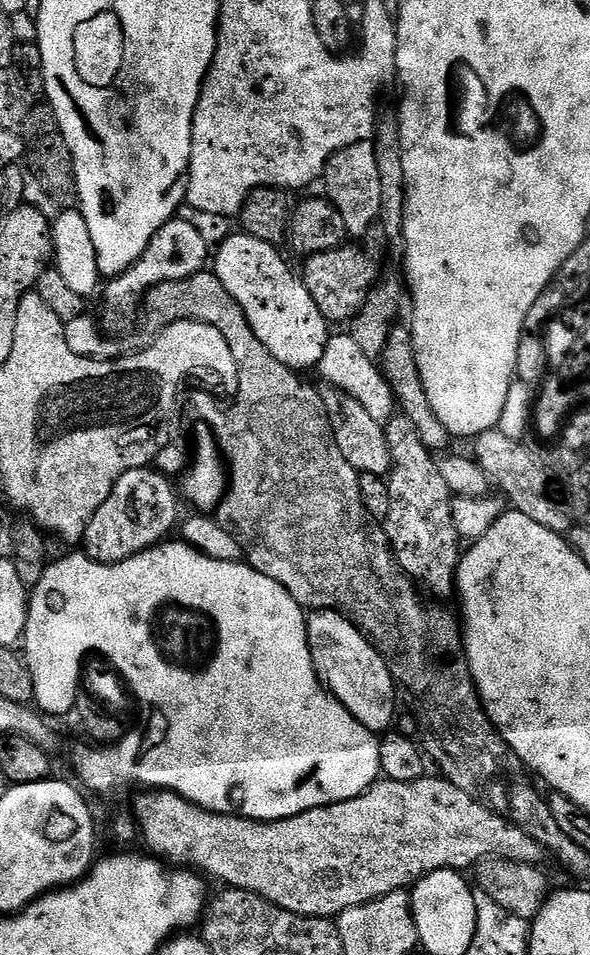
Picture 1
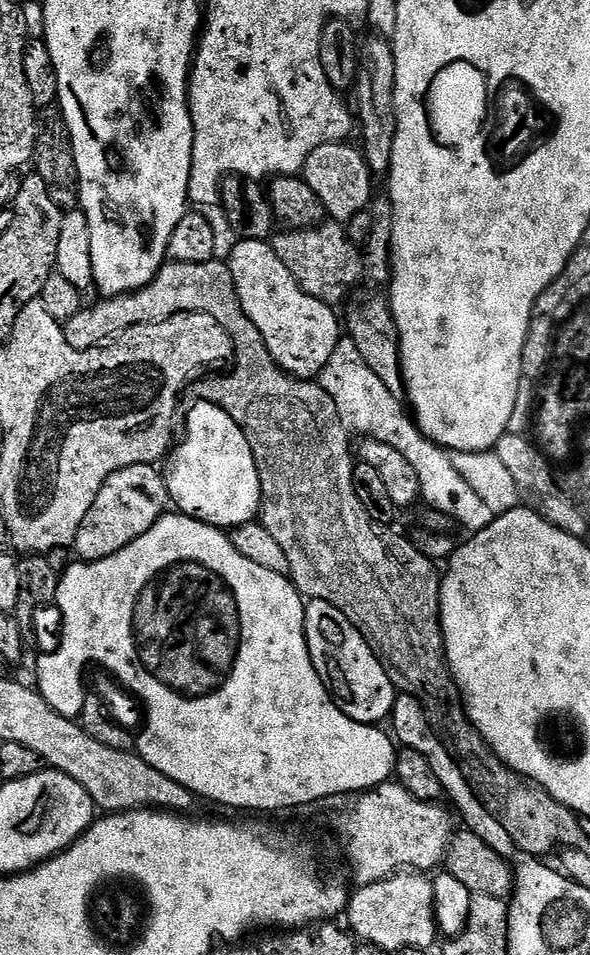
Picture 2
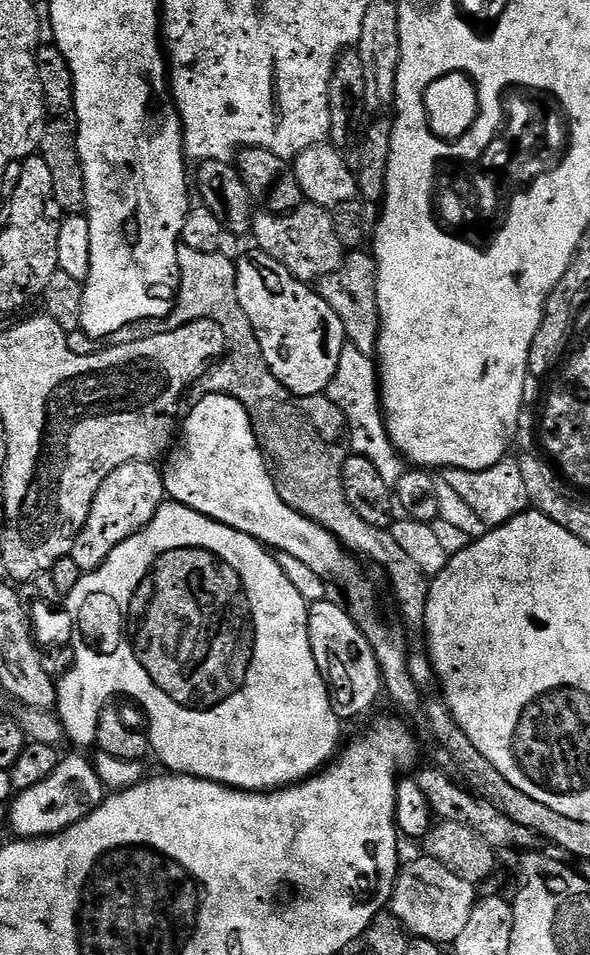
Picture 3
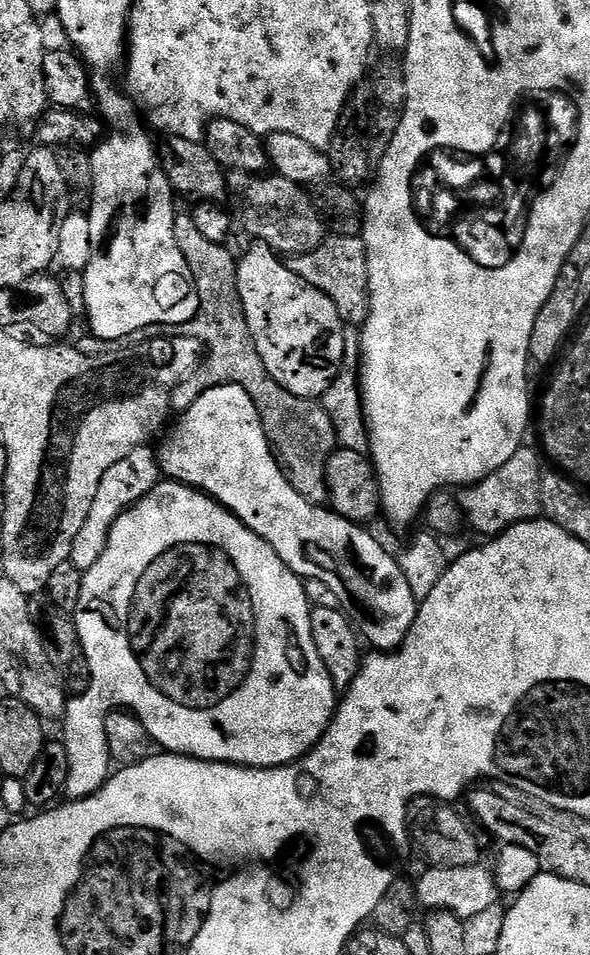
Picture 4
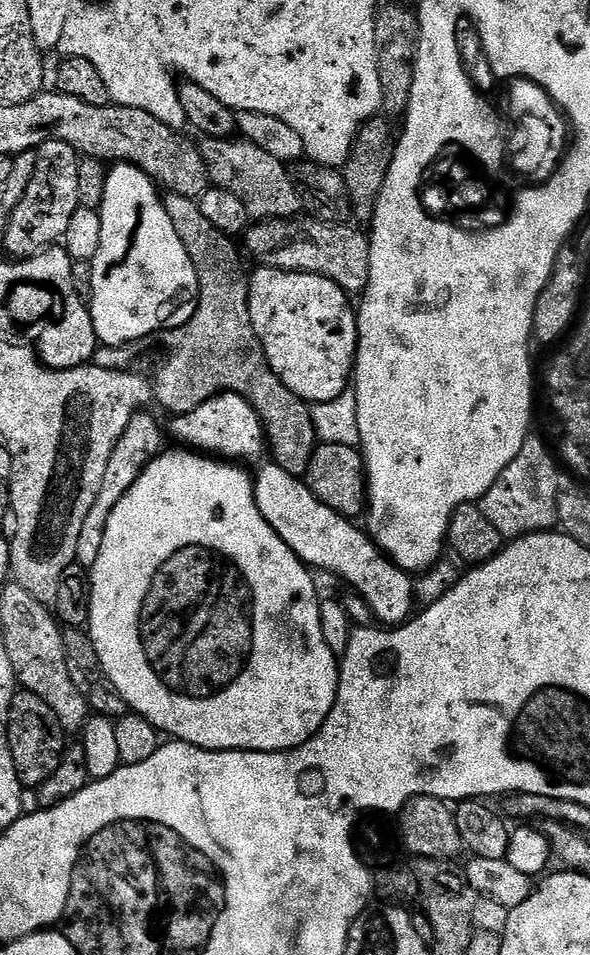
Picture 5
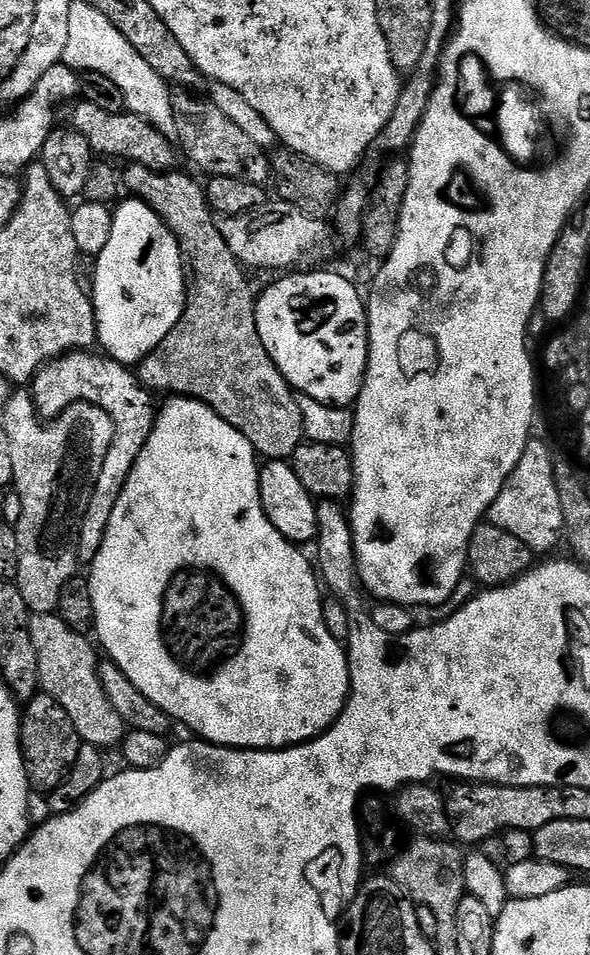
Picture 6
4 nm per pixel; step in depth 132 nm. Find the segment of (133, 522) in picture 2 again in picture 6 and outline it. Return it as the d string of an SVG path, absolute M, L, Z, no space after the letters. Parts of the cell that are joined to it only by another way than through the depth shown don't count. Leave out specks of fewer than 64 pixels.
M81 350L49 360L30 384L30 395L41 419L54 420L74 404L96 404L110 414L116 427L104 469L102 474L98 474L98 482L90 498L88 512L80 522L80 564L84 566L91 565L102 546L113 503L126 486L126 478L142 454L158 415L157 405L152 405L153 393L144 387L131 367L119 364L107 354L96 354L92 350Z

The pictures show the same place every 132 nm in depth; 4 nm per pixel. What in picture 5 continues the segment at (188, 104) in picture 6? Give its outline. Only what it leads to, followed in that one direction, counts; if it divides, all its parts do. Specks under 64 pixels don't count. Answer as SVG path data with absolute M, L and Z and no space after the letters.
M243 138L199 141L198 147L208 167L208 179L222 190L230 190L246 206L253 221L290 220L301 215L298 190L292 181L291 171L278 158L270 158L266 150L258 150Z

